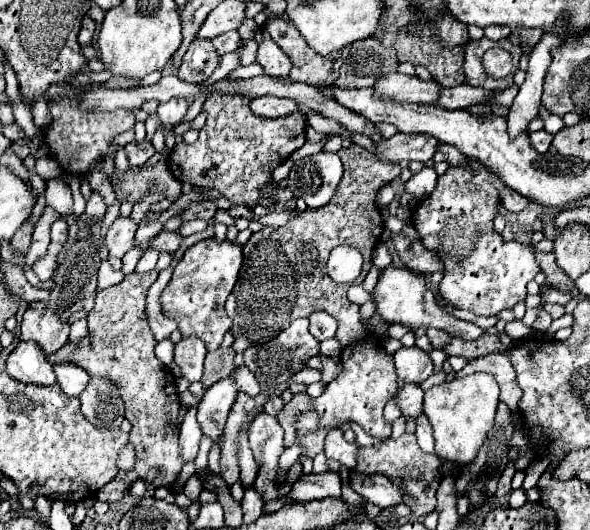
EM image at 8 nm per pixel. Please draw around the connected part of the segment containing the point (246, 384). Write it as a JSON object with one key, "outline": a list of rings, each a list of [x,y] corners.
{"outline":[[[246,366],[236,368],[236,370],[232,372],[232,378],[234,378],[234,384],[236,384],[236,388],[238,388],[240,392],[246,392],[248,396],[258,396],[260,386],[258,386],[254,374],[252,374]]]}

